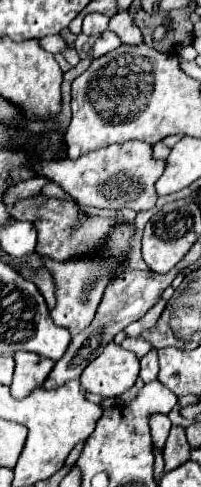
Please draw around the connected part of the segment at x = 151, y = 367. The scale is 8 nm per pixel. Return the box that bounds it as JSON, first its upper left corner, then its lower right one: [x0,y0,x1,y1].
[139,349,158,383]

